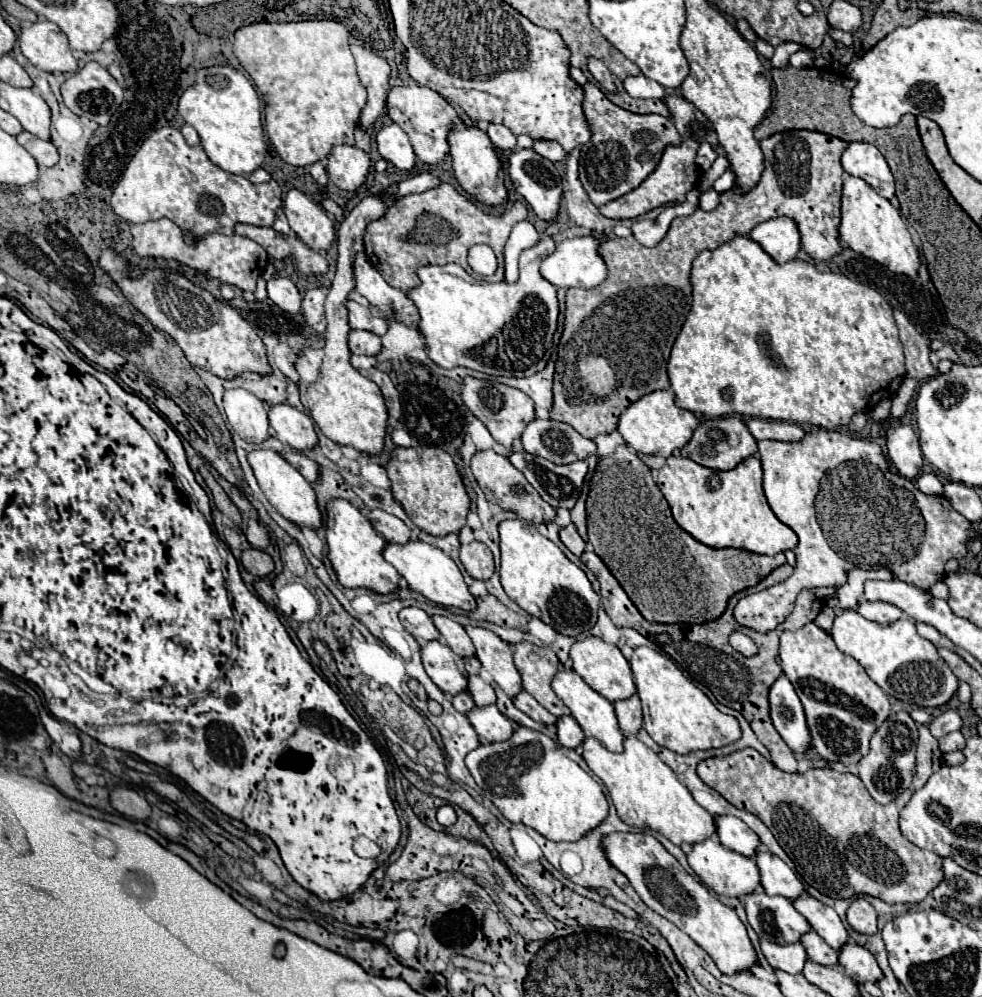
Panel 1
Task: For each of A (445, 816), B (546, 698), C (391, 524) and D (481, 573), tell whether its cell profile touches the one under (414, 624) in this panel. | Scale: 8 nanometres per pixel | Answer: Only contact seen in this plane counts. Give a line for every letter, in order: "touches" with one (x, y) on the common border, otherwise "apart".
A: apart
B: apart
C: apart
D: apart

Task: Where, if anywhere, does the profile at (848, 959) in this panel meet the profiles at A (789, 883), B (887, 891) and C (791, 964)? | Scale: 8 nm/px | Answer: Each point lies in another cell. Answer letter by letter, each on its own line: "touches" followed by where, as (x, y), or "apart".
A: apart
B: apart
C: apart

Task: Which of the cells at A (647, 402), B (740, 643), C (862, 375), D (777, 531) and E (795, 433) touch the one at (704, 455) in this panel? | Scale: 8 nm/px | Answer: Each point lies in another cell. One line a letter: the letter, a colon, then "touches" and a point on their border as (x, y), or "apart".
A: touches (691, 436)
B: apart
C: touches (726, 415)
D: touches (713, 468)
E: touches (750, 432)

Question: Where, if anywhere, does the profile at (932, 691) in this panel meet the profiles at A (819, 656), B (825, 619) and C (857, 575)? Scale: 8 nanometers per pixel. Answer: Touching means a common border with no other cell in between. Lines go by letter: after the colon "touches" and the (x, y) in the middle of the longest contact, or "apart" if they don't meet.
A: touches (860, 666)
B: touches (833, 622)
C: touches (847, 608)

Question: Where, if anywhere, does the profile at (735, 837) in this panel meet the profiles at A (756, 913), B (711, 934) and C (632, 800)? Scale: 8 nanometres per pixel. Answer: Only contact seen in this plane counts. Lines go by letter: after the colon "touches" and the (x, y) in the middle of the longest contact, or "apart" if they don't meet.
A: apart
B: apart
C: touches (714, 826)

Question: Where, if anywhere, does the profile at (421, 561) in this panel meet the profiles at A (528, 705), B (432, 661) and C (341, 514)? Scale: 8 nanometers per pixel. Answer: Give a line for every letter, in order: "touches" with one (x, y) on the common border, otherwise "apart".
A: apart
B: apart
C: touches (389, 562)

